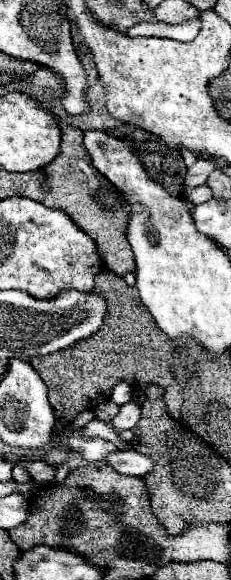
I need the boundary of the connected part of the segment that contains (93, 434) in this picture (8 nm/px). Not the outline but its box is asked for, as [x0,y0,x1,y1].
[82,418,120,444]

